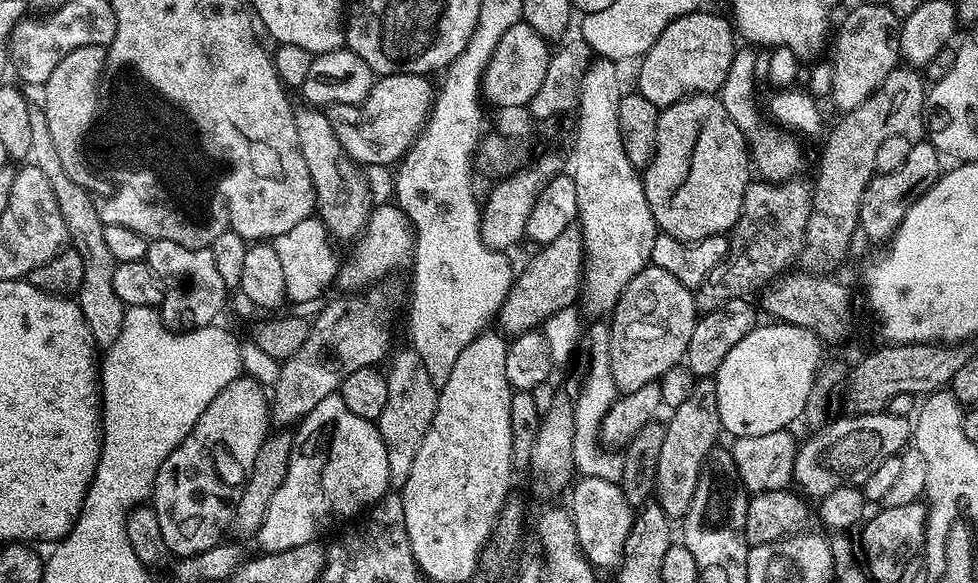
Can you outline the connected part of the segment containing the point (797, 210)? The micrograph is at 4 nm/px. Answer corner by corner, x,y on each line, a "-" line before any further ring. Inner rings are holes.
760,178
757,179
757,184
756,181
749,183
742,202
740,217
728,236
726,258
721,264
714,266
714,270
710,270
710,278
706,278
706,282
702,282
699,288
695,289
696,307
701,313
718,310
718,306
726,306
726,302
747,297
748,291
752,291
753,294
759,293
773,279
787,273
800,255
805,255
814,188
809,181
807,184
800,179
791,178
773,183
771,180

